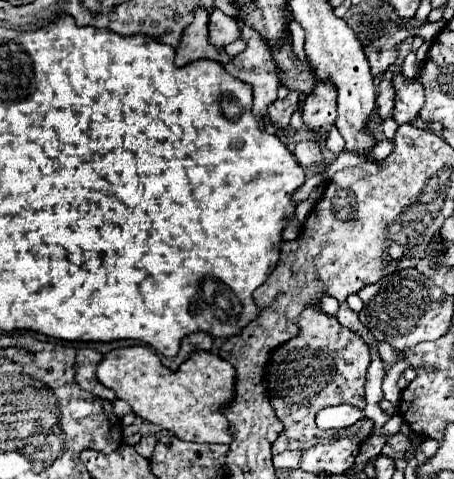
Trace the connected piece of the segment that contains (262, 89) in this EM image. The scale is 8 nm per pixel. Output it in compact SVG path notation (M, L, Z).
M239 20L239 30L241 30L241 40L245 40L247 48L239 56L235 56L225 70L247 82L253 88L253 110L255 114L267 116L267 108L271 102L277 100L277 88L279 88L279 78L267 70L267 44L263 42L261 34L247 26L243 20Z

